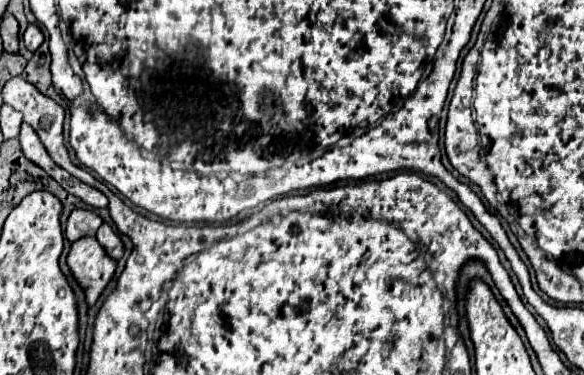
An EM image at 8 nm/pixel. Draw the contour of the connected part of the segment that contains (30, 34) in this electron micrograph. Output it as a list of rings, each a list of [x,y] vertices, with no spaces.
[[[29,24],[29,28],[27,28],[27,30],[25,30],[25,34],[23,34],[23,42],[25,42],[27,50],[35,52],[35,50],[43,44],[43,32],[41,32],[41,28],[39,28],[39,26]]]

